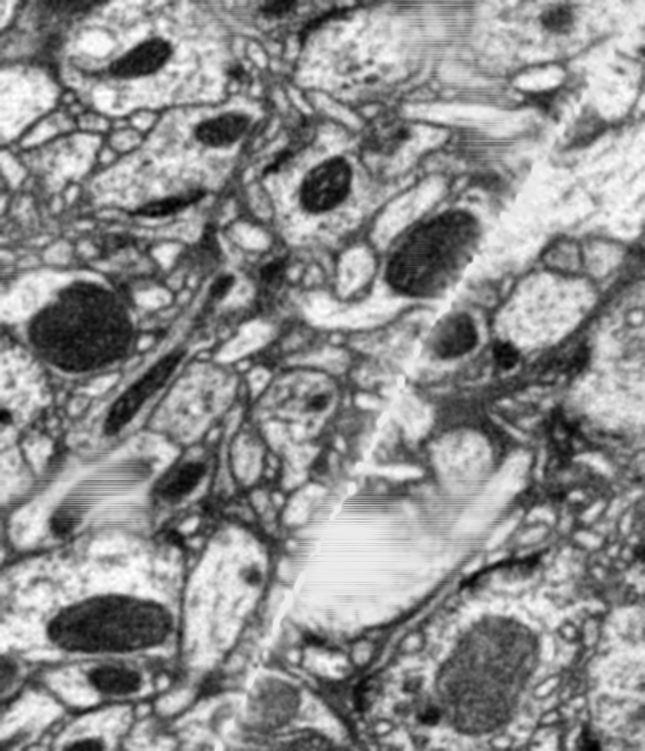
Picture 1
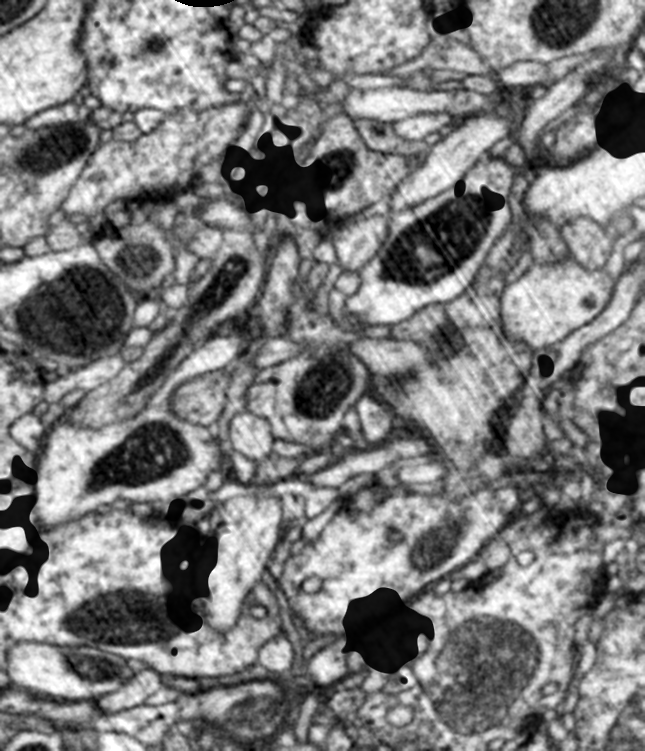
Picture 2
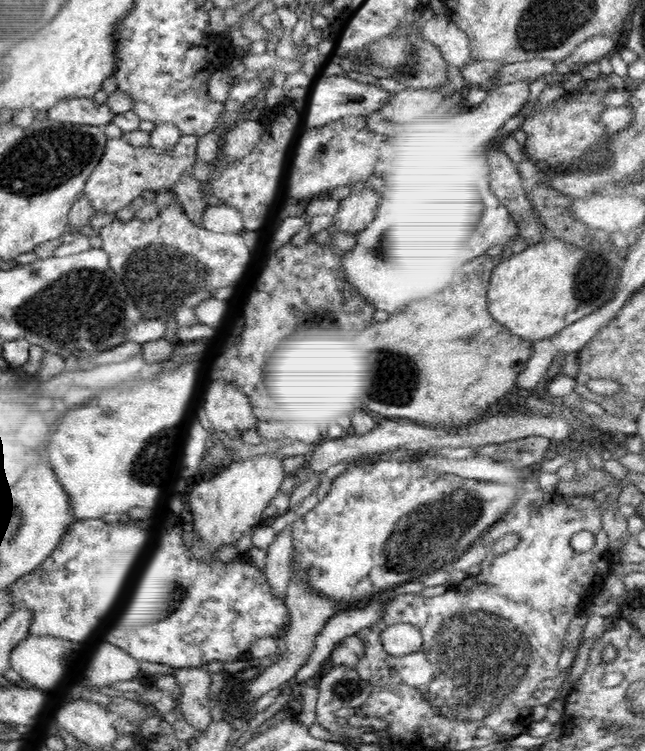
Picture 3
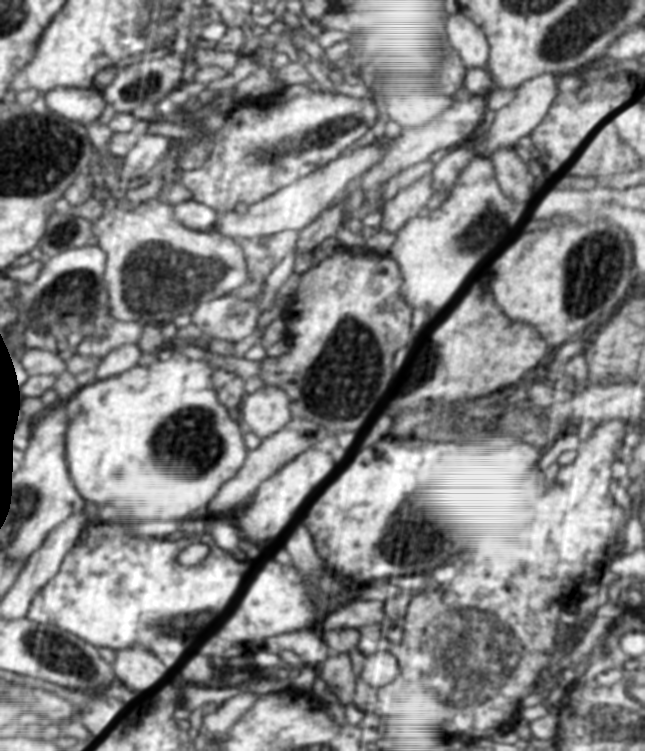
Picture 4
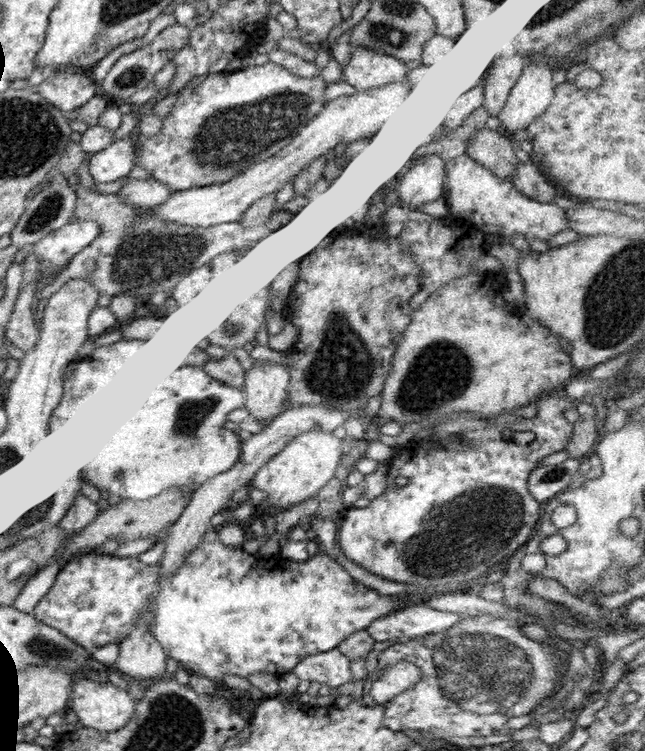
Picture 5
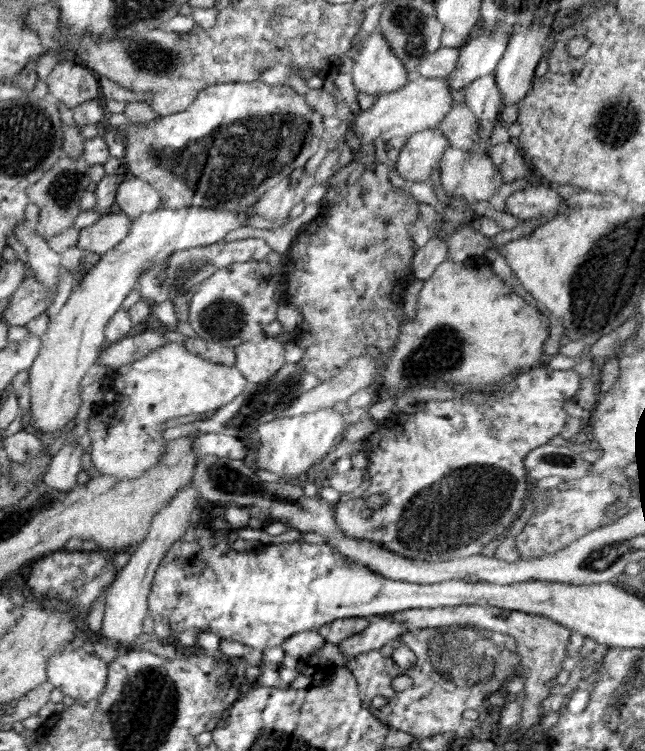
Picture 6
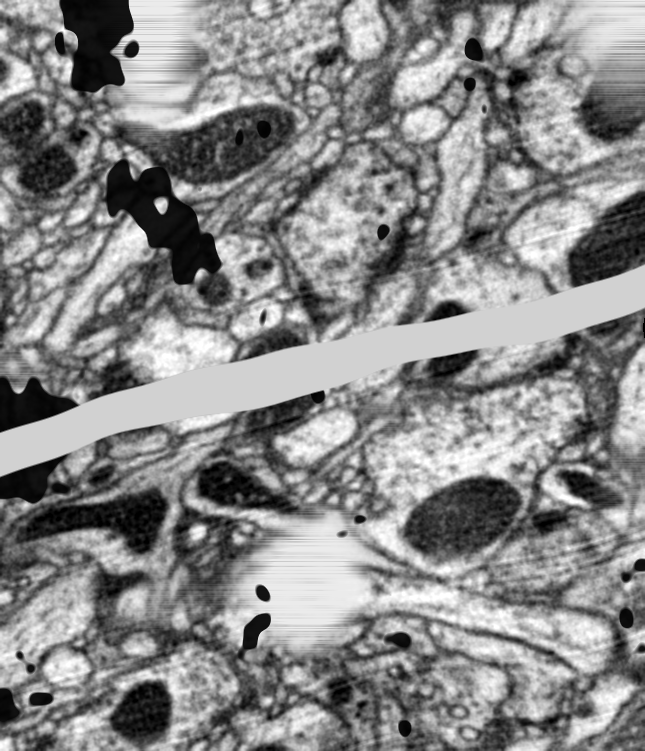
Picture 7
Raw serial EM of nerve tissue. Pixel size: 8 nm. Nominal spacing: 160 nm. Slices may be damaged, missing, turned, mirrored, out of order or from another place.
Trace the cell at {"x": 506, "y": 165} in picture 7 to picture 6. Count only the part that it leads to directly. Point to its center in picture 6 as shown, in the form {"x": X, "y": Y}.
{"x": 531, "y": 200}

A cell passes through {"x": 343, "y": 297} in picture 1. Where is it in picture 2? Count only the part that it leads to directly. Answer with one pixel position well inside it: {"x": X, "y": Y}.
{"x": 356, "y": 244}

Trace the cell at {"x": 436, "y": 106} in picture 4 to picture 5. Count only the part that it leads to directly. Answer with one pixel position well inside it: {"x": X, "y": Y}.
{"x": 367, "y": 69}

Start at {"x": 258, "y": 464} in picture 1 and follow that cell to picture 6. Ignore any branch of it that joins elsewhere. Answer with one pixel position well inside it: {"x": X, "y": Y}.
{"x": 258, "y": 361}

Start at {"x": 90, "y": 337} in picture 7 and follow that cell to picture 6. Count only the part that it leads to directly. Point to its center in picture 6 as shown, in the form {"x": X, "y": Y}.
{"x": 138, "y": 346}

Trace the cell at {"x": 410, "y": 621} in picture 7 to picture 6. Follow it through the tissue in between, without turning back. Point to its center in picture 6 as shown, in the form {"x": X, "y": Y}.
{"x": 382, "y": 630}

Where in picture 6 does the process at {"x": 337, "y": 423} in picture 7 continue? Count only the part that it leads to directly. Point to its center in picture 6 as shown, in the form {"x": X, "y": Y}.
{"x": 289, "y": 446}

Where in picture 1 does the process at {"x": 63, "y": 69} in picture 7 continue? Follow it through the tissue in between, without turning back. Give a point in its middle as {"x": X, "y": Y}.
{"x": 57, "y": 124}

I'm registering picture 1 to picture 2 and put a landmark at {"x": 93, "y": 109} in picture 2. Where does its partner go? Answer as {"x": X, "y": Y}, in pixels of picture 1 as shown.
{"x": 89, "y": 116}

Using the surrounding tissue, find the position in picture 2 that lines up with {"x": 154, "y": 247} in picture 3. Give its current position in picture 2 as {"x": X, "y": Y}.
{"x": 138, "y": 240}

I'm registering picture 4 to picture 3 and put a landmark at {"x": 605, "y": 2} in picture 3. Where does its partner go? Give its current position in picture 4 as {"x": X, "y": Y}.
{"x": 624, "y": 13}

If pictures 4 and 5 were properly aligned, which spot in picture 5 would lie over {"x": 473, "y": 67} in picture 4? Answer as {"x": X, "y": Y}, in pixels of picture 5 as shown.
{"x": 447, "y": 43}

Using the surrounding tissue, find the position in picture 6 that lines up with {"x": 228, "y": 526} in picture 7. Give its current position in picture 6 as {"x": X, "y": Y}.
{"x": 225, "y": 513}

